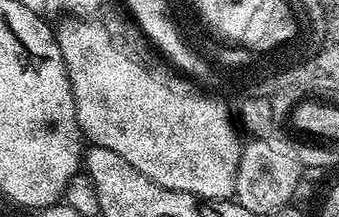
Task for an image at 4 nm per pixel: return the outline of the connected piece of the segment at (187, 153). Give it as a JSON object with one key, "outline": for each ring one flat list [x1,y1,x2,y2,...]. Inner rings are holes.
{"outline":[[71,16,63,20,61,26,55,27,56,43,60,45,72,85,81,135,93,146,118,152,122,160,128,161,142,172,142,176,154,180,154,184,162,188,181,190,205,200,231,199,236,192,242,138,236,135,238,126,227,108,200,97,175,72,164,74,164,70,140,70,136,62,128,62,128,58,112,46,112,38,108,38,100,26,82,26,80,19]]}

